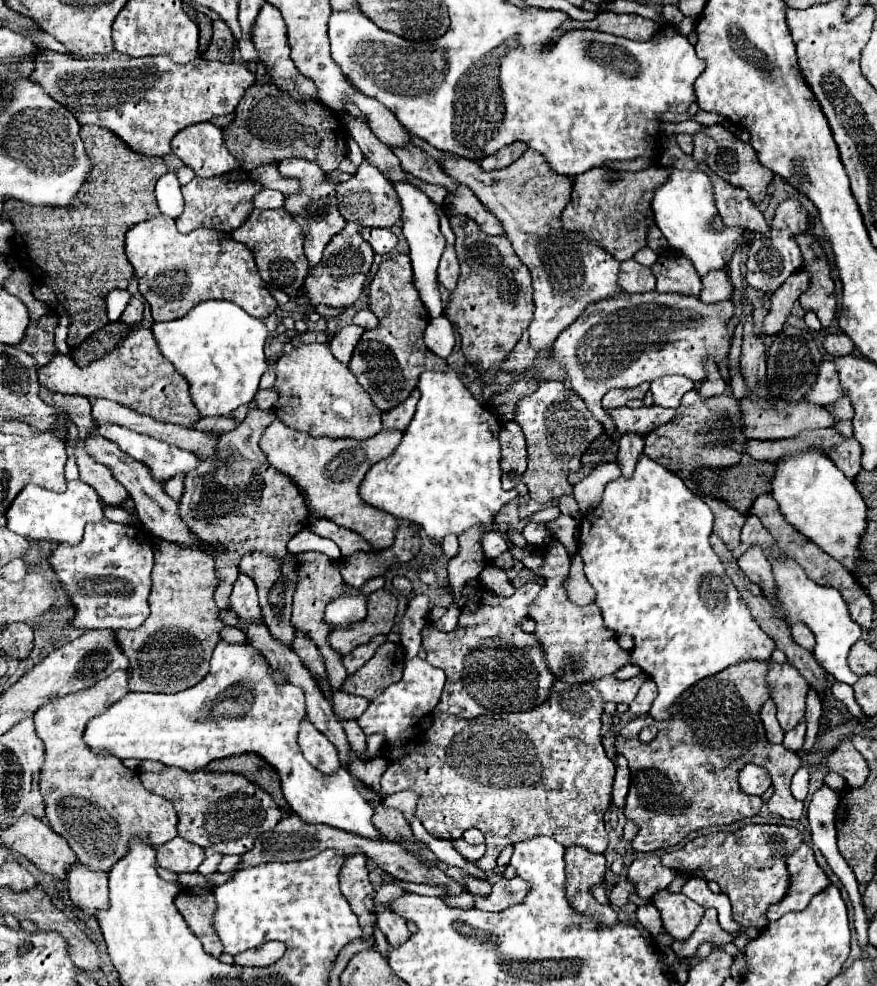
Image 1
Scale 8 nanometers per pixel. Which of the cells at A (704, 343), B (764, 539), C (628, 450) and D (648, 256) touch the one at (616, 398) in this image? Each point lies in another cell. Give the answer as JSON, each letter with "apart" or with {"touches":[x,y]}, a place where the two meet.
{"A":{"touches":[619,388]},"B":"apart","C":"apart","D":"apart"}

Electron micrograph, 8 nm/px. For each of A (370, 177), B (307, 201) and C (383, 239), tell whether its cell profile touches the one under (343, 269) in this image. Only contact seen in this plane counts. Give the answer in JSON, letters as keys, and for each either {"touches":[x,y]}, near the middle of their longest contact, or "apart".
{"A":{"touches":[355,223]},"B":{"touches":[325,247]},"C":{"touches":[366,241]}}

